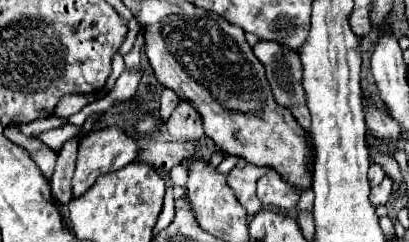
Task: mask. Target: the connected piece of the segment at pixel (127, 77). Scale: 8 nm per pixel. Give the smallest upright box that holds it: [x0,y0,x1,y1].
[67,70,143,126]

